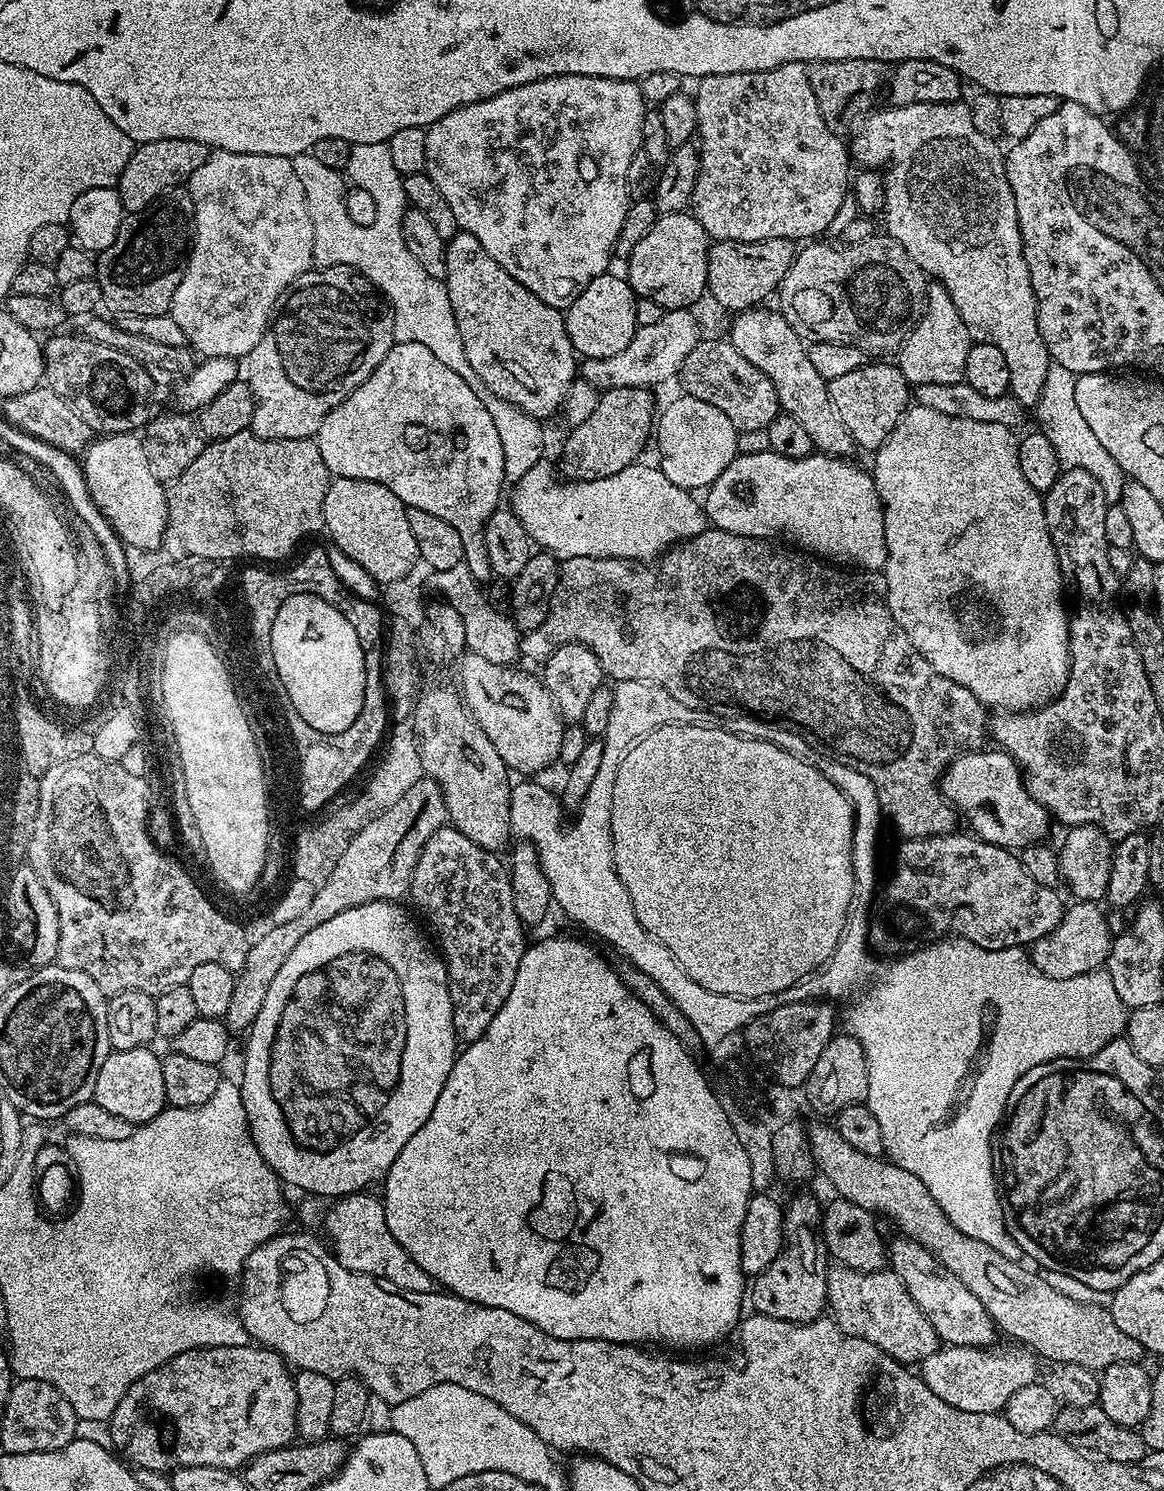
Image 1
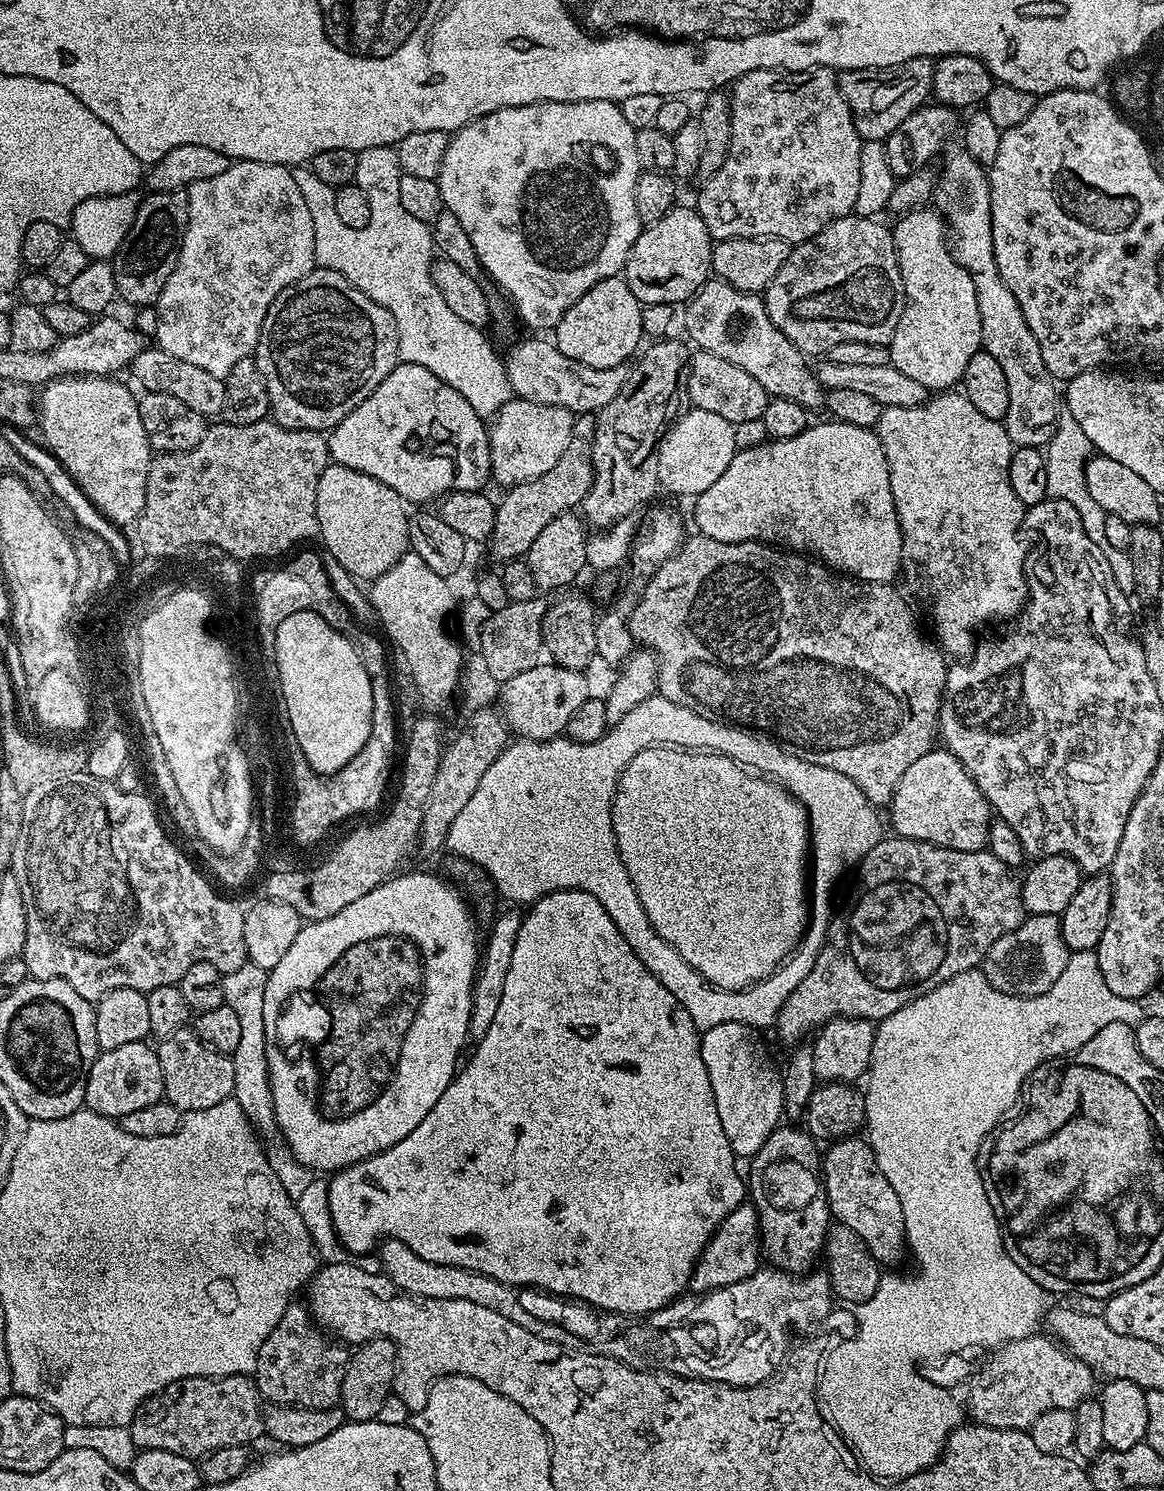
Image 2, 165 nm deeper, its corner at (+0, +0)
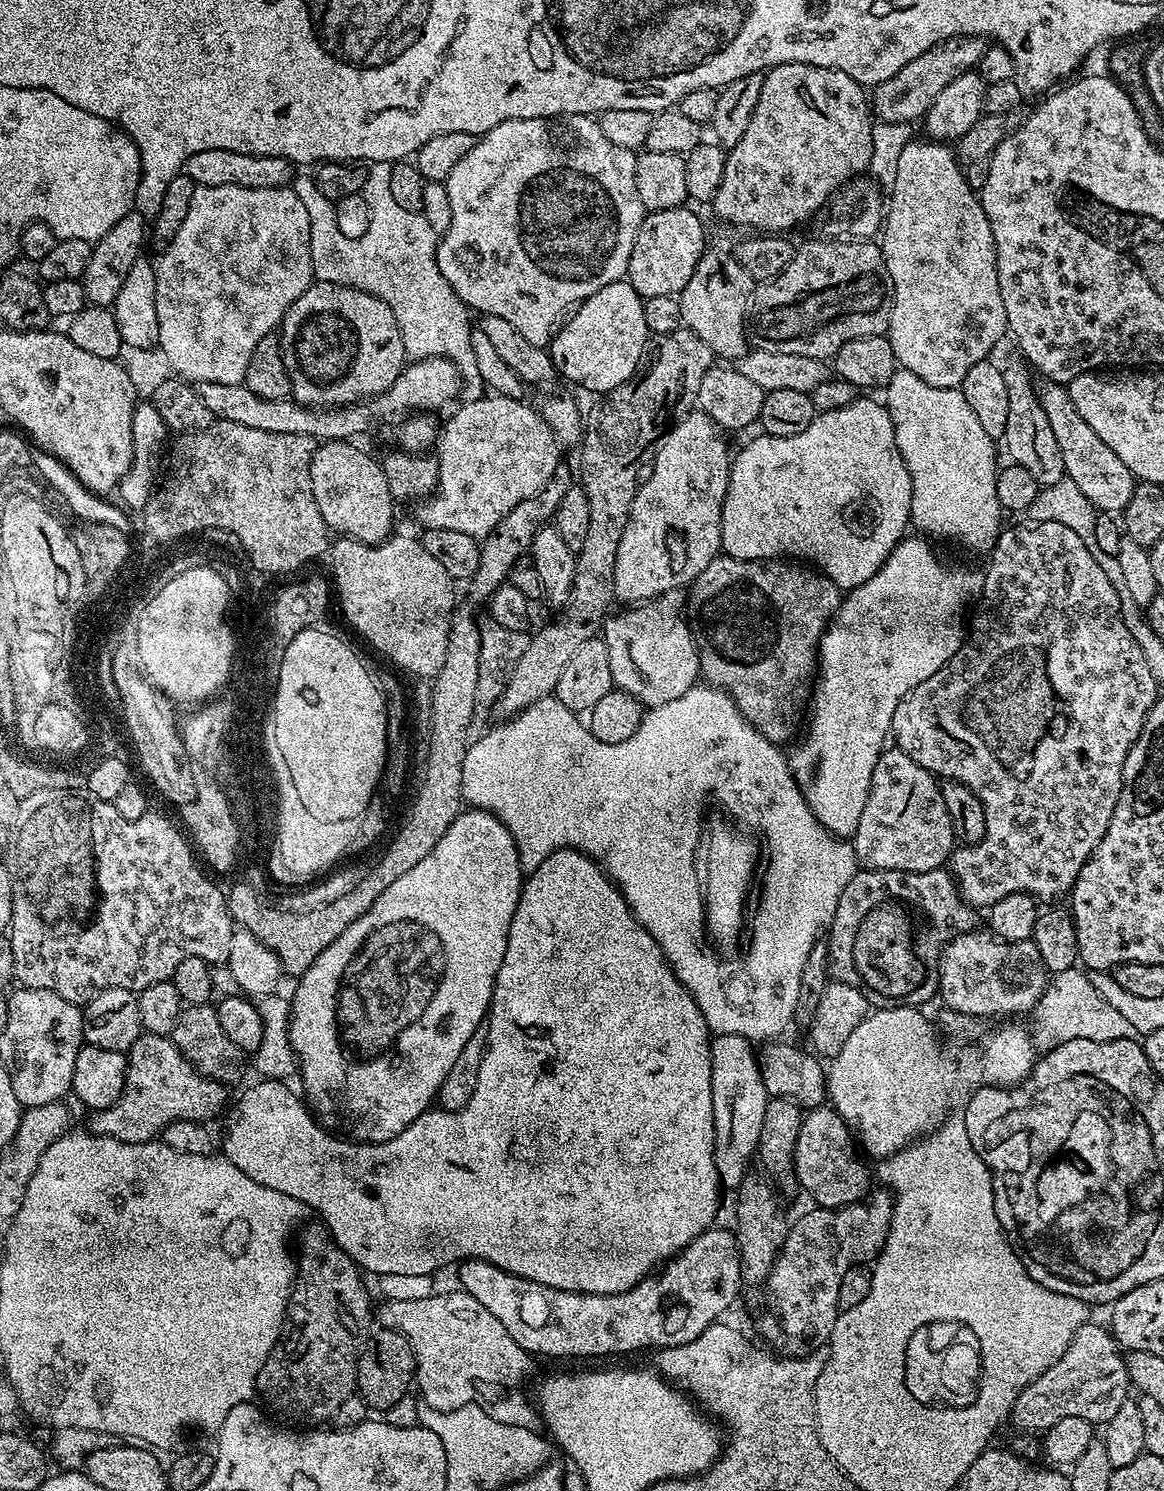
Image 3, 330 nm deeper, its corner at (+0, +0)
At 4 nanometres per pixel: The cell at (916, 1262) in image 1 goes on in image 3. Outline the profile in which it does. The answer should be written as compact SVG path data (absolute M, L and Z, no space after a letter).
M821 1106L818 1108L809 1108L804 1112L804 1121L802 1126L798 1130L798 1138L796 1139L796 1183L801 1189L805 1188L810 1195L813 1196L815 1203L821 1208L841 1208L847 1204L858 1204L861 1203L869 1195L870 1187L868 1188L868 1176L870 1180L870 1168L864 1165L865 1157L861 1155L858 1151L857 1141L854 1139L854 1133L851 1128L849 1128L848 1123L843 1120L837 1113L835 1108L831 1106Z

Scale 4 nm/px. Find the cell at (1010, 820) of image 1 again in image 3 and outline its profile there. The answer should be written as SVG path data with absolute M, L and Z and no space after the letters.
M892 746L878 758L878 766L874 766L874 778L870 782L870 794L866 798L866 810L862 810L862 818L858 818L858 830L850 837L852 849L856 851L856 859L864 868L874 870L902 870L903 872L925 872L945 867L957 847L958 841L950 814L946 814L946 802L940 793L941 781L933 776L918 762Z

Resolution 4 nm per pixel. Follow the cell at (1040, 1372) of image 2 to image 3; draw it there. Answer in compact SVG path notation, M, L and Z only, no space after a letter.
M1087 1323L1077 1330L1062 1358L1058 1358L1050 1370L1030 1382L1022 1394L1018 1394L1010 1420L1018 1427L1037 1434L1054 1426L1054 1422L1059 1422L1061 1418L1086 1418L1086 1422L1102 1426L1114 1418L1118 1406L1122 1406L1129 1396L1130 1381L1125 1353L1108 1328Z

